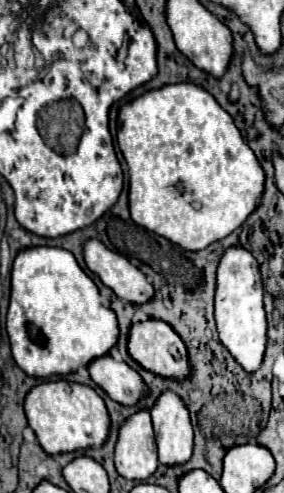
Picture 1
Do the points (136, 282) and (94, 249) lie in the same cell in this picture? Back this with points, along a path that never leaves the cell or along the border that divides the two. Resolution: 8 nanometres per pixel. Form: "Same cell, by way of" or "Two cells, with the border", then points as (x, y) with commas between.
Same cell, by way of (127, 278)

